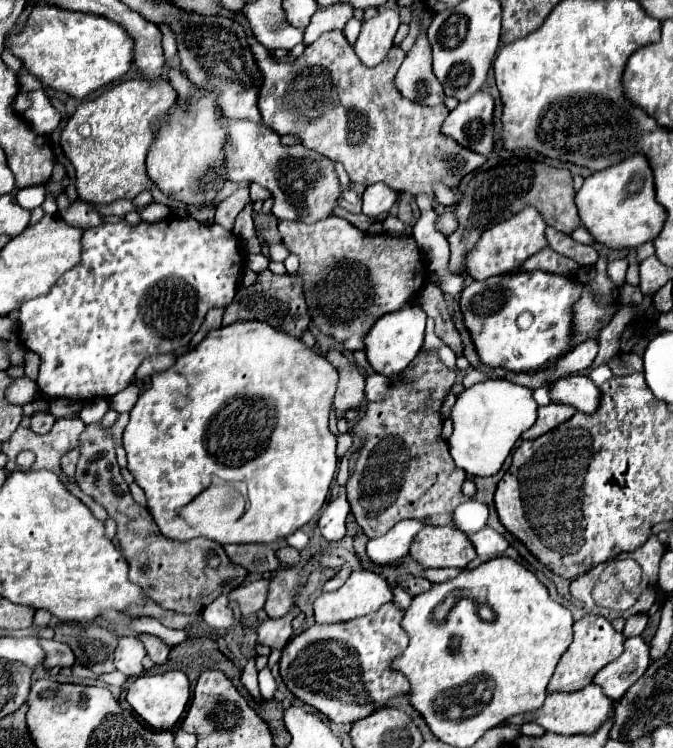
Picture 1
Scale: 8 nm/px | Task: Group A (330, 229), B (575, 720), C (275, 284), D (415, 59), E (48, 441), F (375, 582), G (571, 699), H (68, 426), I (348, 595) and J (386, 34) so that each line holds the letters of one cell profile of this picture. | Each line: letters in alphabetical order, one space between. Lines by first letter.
A
B G
C
D
E H
F I
J

